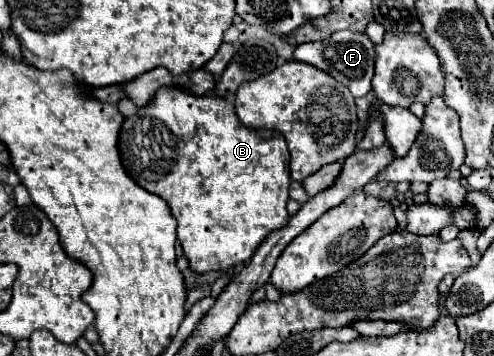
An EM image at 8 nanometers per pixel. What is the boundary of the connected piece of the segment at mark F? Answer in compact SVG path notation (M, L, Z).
M341 30L341 32L335 32L329 40L299 44L295 48L293 58L299 62L307 62L311 66L317 66L319 70L331 74L337 82L347 86L355 98L363 98L371 92L375 52L373 52L373 44L367 38L367 34L355 34L349 30Z

